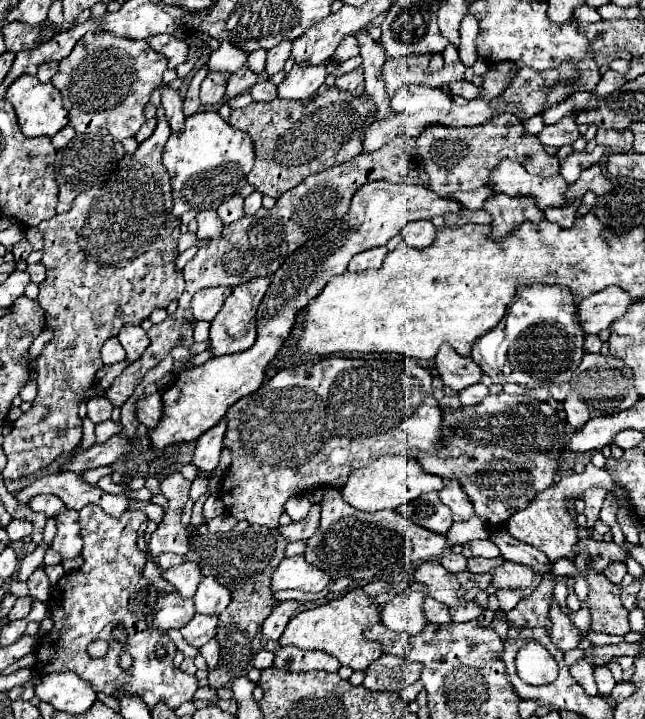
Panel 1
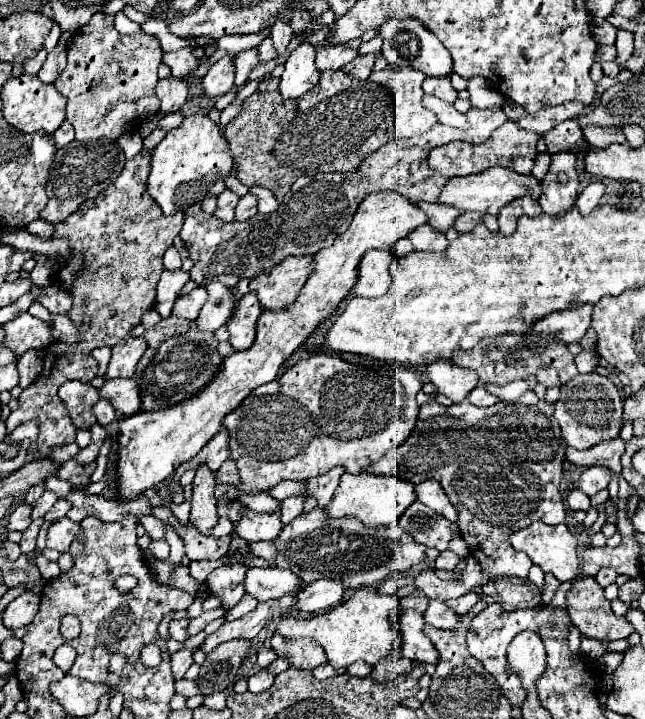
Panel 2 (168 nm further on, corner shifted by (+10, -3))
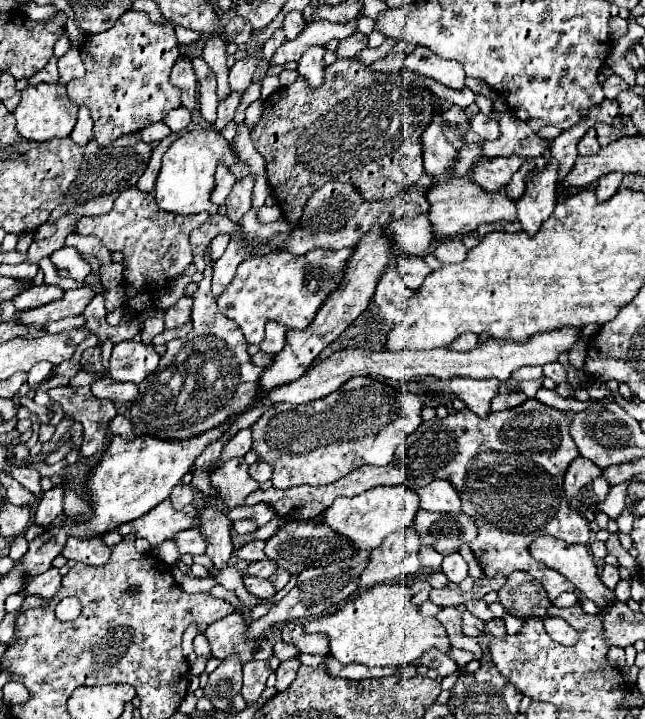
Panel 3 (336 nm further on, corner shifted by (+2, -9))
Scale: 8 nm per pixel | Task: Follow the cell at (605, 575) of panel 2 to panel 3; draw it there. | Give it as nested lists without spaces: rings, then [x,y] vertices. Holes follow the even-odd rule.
[[[605,566],[605,568],[603,568],[603,574],[601,574],[601,580],[603,580],[603,584],[605,584],[609,590],[615,590],[617,582],[621,580],[621,578],[619,578],[619,568],[617,568],[617,566]]]

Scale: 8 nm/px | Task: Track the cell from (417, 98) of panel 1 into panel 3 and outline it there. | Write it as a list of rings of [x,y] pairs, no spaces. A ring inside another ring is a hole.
[[[483,112],[475,114],[471,120],[469,120],[469,126],[473,128],[473,132],[477,136],[481,136],[483,140],[495,140],[497,134],[499,134],[499,126],[495,120],[489,120]]]

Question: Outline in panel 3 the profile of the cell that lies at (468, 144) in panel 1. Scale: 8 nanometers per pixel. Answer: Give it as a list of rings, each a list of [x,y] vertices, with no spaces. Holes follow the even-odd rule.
[[[497,156],[497,158],[479,158],[473,166],[469,180],[479,184],[481,188],[495,192],[501,186],[507,186],[511,176],[523,166],[531,162],[523,156]]]

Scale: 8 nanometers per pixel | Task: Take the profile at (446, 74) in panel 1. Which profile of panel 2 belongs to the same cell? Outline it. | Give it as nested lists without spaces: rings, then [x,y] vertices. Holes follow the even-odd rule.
[[[427,78],[423,82],[423,90],[425,94],[433,94],[447,104],[453,104],[457,98],[457,90],[451,86],[449,78]]]

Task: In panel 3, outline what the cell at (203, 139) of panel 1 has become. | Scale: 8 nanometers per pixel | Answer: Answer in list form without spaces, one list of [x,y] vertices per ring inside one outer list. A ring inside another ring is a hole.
[[[207,128],[185,132],[169,146],[169,150],[163,156],[163,166],[155,182],[155,200],[159,208],[181,216],[199,214],[203,210],[215,214],[217,206],[211,204],[209,194],[215,186],[215,170],[219,164],[231,168],[235,164],[235,152],[217,130]]]

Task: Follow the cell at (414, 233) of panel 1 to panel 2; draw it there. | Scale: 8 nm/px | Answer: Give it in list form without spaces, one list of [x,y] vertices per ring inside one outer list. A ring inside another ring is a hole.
[[[419,226],[409,234],[409,240],[413,242],[415,250],[429,250],[429,252],[443,252],[449,246],[449,240],[445,238],[443,232],[433,230],[431,226]]]

